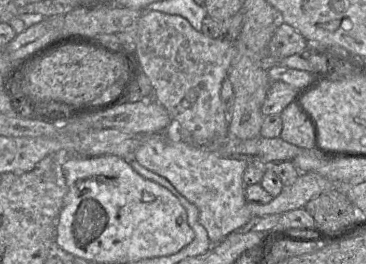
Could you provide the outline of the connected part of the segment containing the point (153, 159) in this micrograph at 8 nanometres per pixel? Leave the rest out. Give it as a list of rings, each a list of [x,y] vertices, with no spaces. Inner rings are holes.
[[[166,132],[147,135],[135,151],[133,159],[166,178],[181,195],[198,208],[199,222],[207,231],[212,245],[237,231],[252,218],[244,193],[243,173],[248,166],[246,161],[223,158]]]

